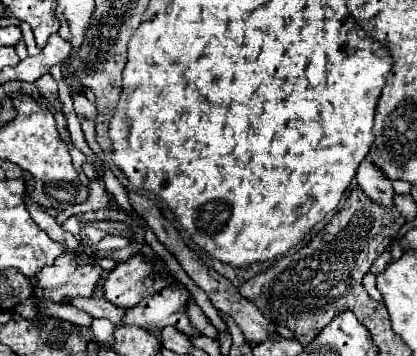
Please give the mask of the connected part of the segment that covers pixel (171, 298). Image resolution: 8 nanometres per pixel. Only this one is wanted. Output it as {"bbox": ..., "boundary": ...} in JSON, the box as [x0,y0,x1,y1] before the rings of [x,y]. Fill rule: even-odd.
{"bbox":[118,287,200,335],"boundary":[[[172,287],[172,289],[160,291],[152,297],[146,297],[146,299],[142,299],[142,303],[138,303],[138,307],[130,307],[130,311],[126,311],[126,315],[122,317],[122,321],[118,325],[136,325],[146,331],[174,325],[174,327],[182,329],[186,335],[200,335],[190,325],[186,311],[184,311],[186,297],[180,297],[180,295],[182,295],[182,289]]]}

